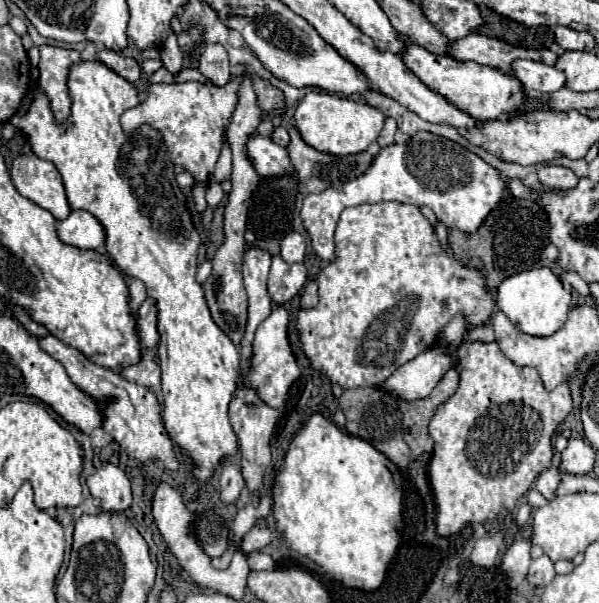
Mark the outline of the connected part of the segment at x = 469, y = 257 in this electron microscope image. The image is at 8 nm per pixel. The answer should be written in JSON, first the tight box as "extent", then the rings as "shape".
{"extent":[449,197,549,289],"shape":[[[503,197],[497,207],[485,217],[475,233],[463,233],[459,229],[449,231],[449,247],[455,259],[463,261],[469,267],[477,267],[487,277],[487,287],[497,289],[497,285],[521,271],[531,269],[545,245],[549,243],[549,223],[543,207],[529,199]]]}

